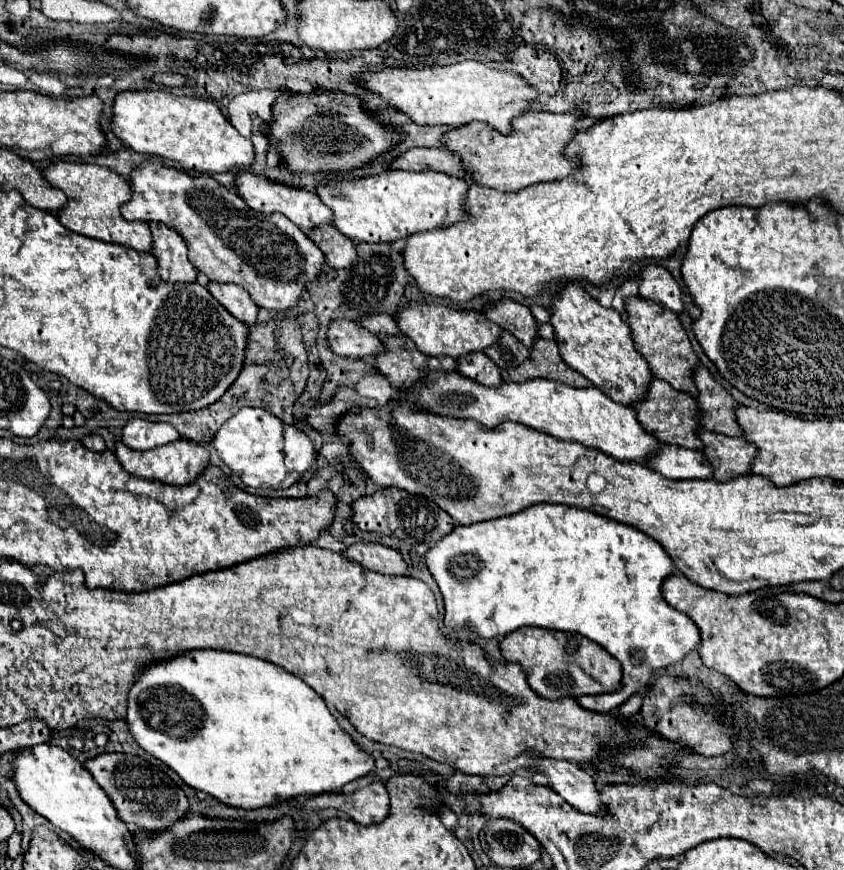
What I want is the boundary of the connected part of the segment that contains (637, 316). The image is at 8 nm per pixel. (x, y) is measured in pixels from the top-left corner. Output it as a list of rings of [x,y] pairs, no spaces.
[[[640,295],[626,297],[624,305],[626,305],[626,315],[628,315],[628,325],[632,329],[634,347],[648,361],[652,375],[662,381],[668,381],[676,391],[686,391],[688,395],[696,395],[692,369],[698,363],[698,357],[690,345],[686,331],[680,325],[678,315],[658,307],[656,303],[650,303],[648,299],[642,299]]]

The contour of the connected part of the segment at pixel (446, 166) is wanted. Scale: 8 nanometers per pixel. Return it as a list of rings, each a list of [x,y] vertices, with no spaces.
[[[412,147],[404,155],[392,161],[396,169],[412,169],[412,171],[442,171],[466,179],[466,171],[456,155],[450,155],[446,149],[428,149],[428,147]]]

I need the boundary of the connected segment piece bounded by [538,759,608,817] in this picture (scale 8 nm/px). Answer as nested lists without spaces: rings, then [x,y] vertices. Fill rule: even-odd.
[[[542,759],[538,773],[546,775],[552,783],[552,789],[562,795],[574,809],[598,817],[608,815],[608,807],[600,801],[594,779],[584,771],[584,767],[570,761]]]

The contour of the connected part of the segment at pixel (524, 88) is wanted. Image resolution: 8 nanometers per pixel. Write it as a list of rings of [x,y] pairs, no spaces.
[[[462,61],[448,67],[404,69],[386,67],[382,71],[366,71],[352,79],[360,87],[380,95],[390,107],[406,113],[416,125],[450,125],[482,121],[492,125],[500,133],[510,133],[512,117],[522,115],[522,109],[534,101],[534,87],[522,81],[522,77],[506,71],[496,71],[478,61]]]

